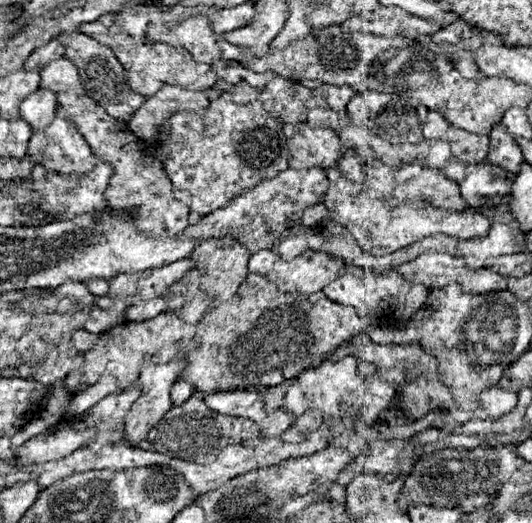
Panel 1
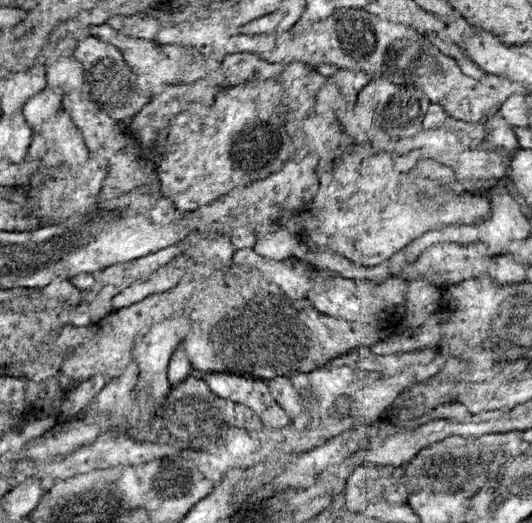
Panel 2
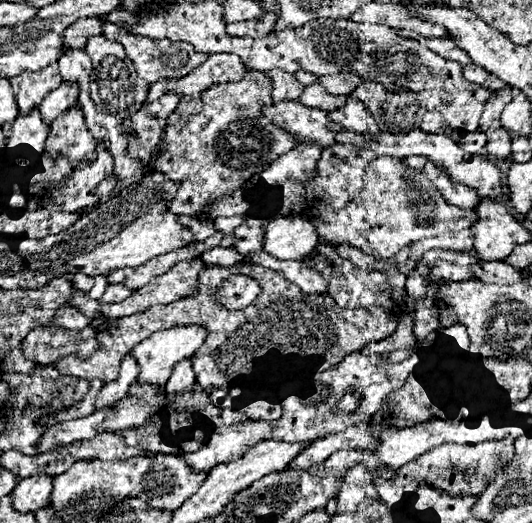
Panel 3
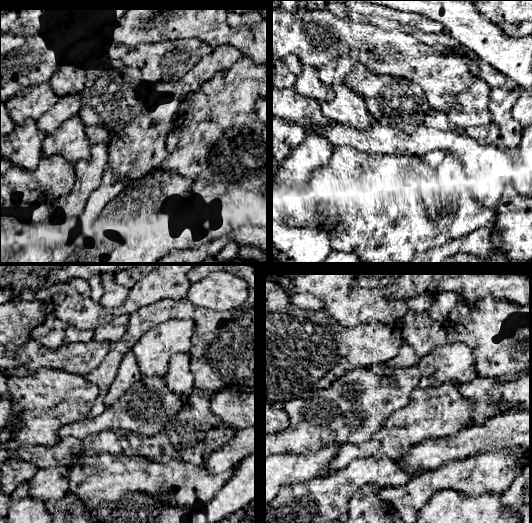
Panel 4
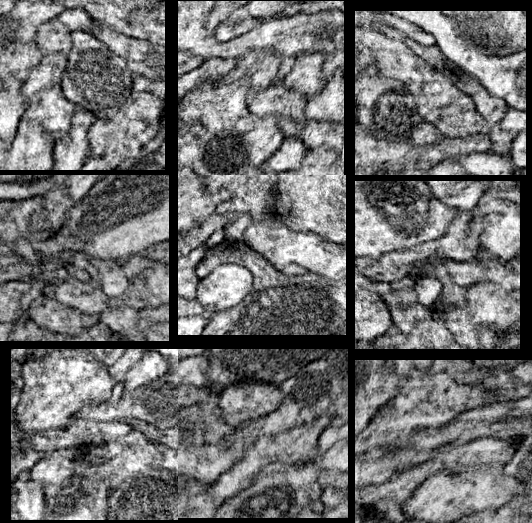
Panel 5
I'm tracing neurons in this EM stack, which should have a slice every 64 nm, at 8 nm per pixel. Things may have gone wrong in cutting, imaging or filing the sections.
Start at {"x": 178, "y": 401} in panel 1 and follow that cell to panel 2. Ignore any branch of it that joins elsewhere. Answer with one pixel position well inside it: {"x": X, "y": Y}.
{"x": 179, "y": 367}

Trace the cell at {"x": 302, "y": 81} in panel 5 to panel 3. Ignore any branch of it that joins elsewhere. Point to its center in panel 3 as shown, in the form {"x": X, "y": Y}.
{"x": 315, "y": 98}

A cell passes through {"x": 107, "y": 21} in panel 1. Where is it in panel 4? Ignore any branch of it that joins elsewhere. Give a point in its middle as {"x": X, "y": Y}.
{"x": 161, "y": 62}

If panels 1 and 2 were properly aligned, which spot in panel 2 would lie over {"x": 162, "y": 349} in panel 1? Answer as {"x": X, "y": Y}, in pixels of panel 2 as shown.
{"x": 152, "y": 328}

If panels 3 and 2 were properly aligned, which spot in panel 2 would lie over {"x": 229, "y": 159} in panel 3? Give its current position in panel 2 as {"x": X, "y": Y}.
{"x": 239, "y": 163}

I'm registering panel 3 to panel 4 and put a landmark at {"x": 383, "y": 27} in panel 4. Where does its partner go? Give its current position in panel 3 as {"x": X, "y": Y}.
{"x": 393, "y": 34}

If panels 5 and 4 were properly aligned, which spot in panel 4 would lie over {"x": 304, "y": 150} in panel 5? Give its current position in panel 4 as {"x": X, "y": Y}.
{"x": 332, "y": 146}

